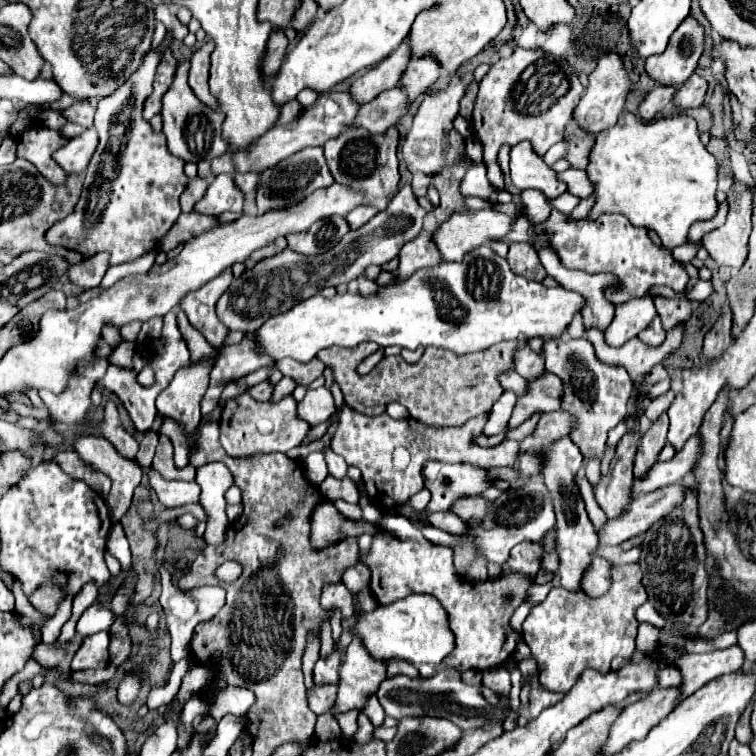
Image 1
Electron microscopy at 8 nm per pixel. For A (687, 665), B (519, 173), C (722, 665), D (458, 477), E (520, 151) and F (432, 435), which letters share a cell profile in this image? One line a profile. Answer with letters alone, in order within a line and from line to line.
A C
B E
D
F

